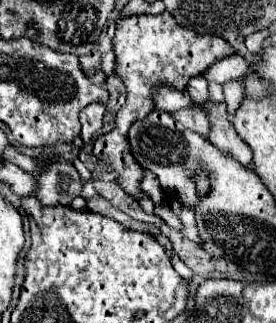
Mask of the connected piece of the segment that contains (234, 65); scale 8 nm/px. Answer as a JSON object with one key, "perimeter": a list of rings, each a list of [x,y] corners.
{"perimeter":[[[238,55],[226,57],[216,61],[214,65],[210,65],[210,69],[206,69],[204,77],[212,83],[218,81],[218,84],[224,84],[232,79],[242,79],[244,77],[244,59]]]}

